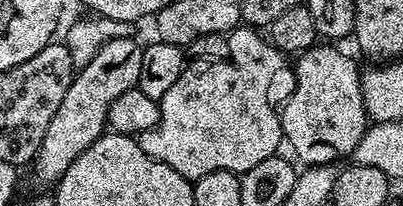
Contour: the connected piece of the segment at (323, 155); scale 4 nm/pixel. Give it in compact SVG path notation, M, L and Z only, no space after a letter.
M315 45L297 56L293 64L294 92L280 107L285 142L288 147L290 143L293 158L302 165L319 167L325 163L338 163L345 155L346 158L353 156L368 126L362 100L362 71L344 52L334 47L337 46Z

